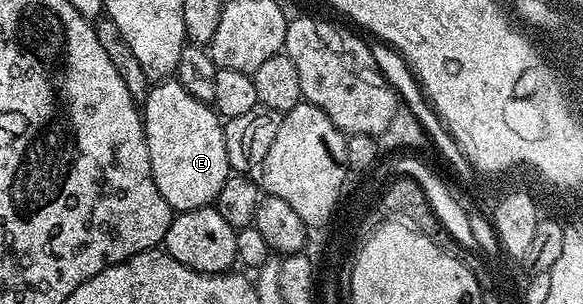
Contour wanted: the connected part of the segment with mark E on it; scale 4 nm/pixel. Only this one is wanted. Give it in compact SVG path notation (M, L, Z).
M170 77L150 86L143 104L143 122L147 153L151 153L151 173L159 193L163 193L163 201L167 201L167 205L177 213L210 206L216 200L219 189L223 189L223 181L227 181L231 173L221 116L210 104L187 93L187 89L183 89L183 85L176 78Z

